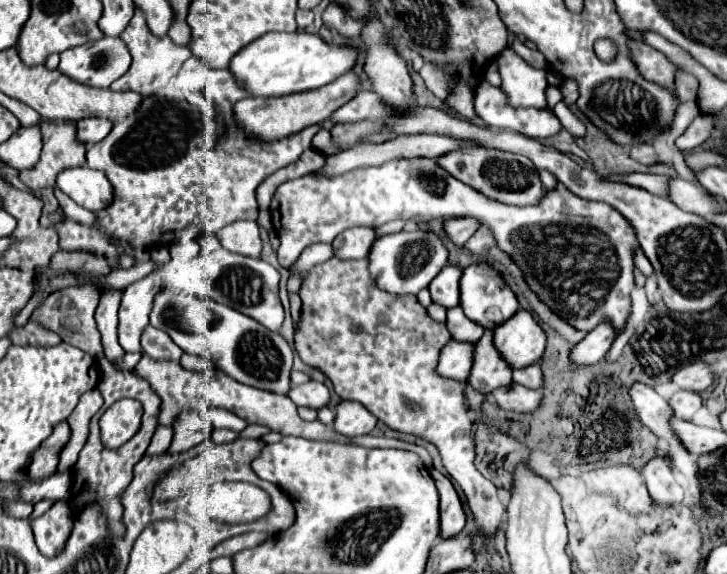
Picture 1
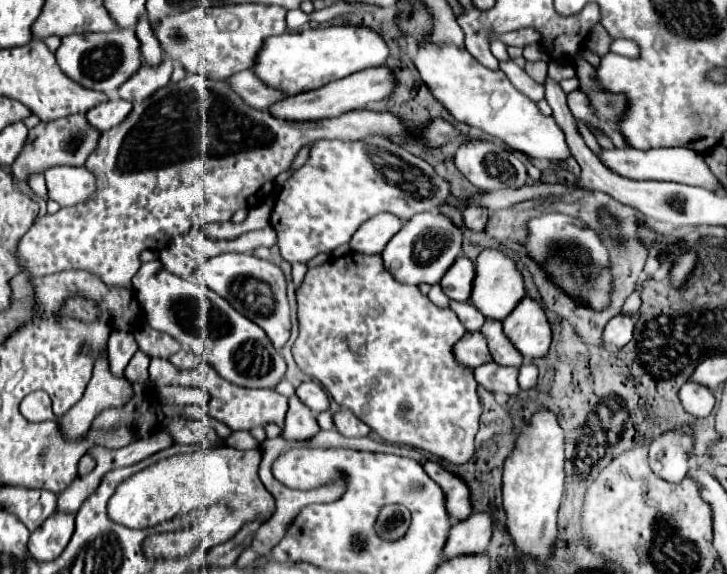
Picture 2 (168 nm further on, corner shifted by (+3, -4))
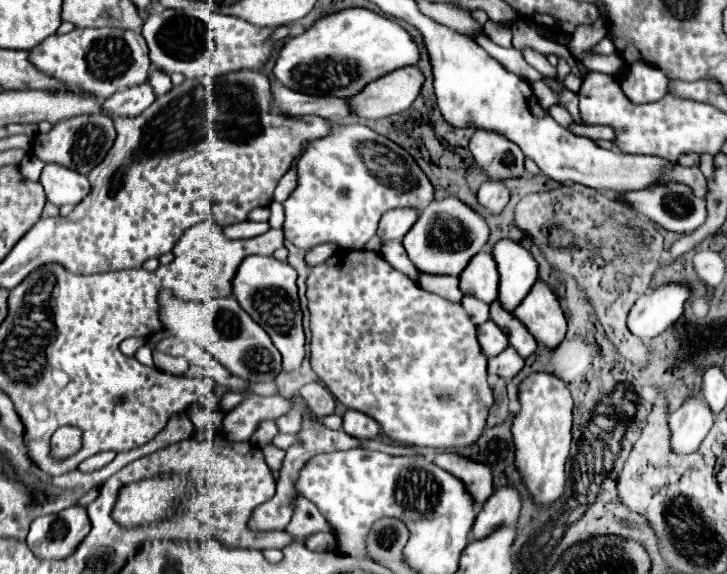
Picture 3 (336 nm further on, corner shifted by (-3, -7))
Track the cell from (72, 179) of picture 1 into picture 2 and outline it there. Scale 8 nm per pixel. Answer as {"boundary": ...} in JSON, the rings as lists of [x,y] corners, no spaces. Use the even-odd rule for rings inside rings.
{"boundary":[[[54,166],[48,168],[44,176],[50,200],[56,200],[60,206],[84,204],[96,192],[96,178],[84,166]]]}

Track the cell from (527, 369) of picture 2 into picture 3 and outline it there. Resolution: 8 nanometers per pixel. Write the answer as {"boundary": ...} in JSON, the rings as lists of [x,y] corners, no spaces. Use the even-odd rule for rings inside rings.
{"boundary":[[[532,373],[518,387],[520,411],[512,419],[512,435],[516,445],[516,467],[532,493],[534,501],[548,507],[554,503],[566,483],[564,465],[570,453],[572,429],[572,397],[566,383],[548,373]]]}

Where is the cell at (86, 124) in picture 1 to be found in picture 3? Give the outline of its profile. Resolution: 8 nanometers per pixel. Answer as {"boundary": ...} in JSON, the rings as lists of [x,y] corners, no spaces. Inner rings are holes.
{"boundary":[[[146,81],[146,83],[140,83],[140,87],[130,87],[108,97],[104,101],[104,111],[110,113],[112,117],[120,117],[120,115],[134,117],[134,115],[140,115],[154,99],[156,99],[154,89]]]}

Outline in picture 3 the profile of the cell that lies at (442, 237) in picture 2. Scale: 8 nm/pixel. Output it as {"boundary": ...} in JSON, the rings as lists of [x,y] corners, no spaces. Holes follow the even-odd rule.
{"boundary":[[[440,199],[432,201],[420,213],[418,221],[406,233],[402,243],[418,271],[434,275],[460,275],[470,259],[488,243],[488,237],[490,227],[478,211],[474,211],[466,203],[460,203],[460,199]]]}

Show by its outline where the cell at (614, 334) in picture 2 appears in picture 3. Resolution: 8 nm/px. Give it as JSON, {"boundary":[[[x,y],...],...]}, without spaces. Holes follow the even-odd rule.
{"boundary":[[[666,283],[652,293],[642,295],[630,315],[628,329],[640,339],[652,339],[672,327],[684,315],[684,303],[690,299],[690,287],[684,283]]]}

